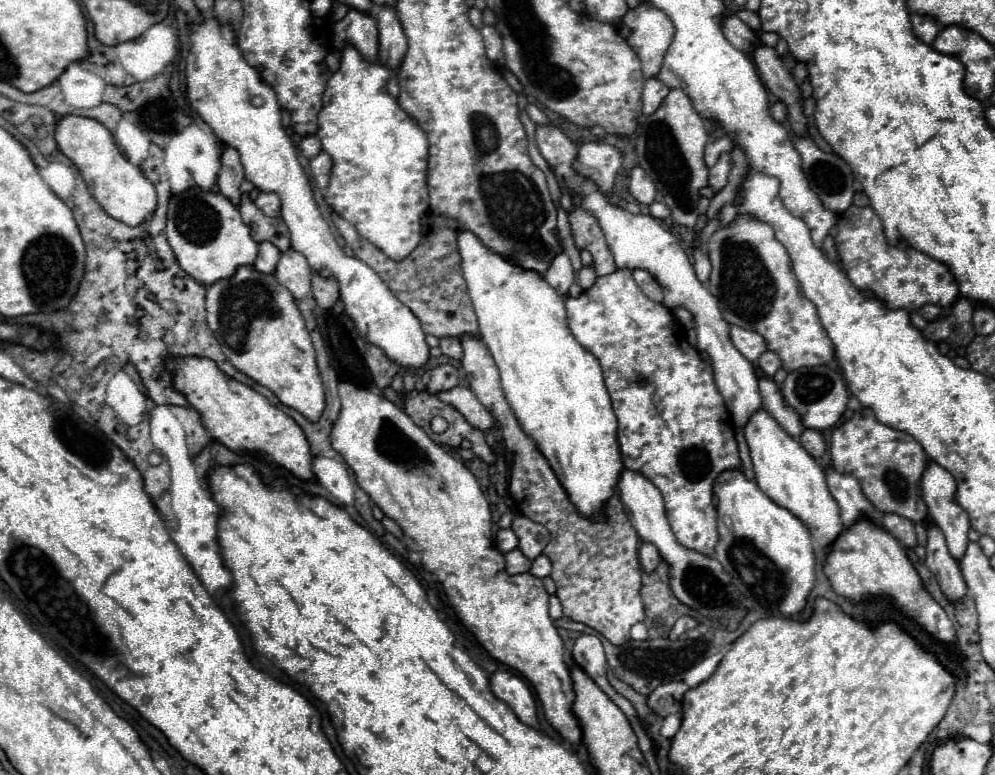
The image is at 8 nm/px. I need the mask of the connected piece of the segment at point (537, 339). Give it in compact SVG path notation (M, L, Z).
M472 232L458 234L458 250L462 256L462 272L478 316L482 342L488 346L500 370L502 390L518 424L522 424L522 430L538 444L538 450L554 468L554 474L562 488L566 488L570 502L578 512L582 512L582 516L590 516L590 520L598 520L598 516L602 516L602 508L606 508L606 500L618 494L618 480L624 470L616 436L618 420L610 404L600 362L576 342L566 322L564 298L548 286L538 272L522 270L506 262L502 256L482 246Z

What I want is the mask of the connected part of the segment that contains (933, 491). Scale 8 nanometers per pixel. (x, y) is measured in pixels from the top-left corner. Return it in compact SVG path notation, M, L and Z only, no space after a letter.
M930 462L922 474L922 498L928 504L928 514L942 530L948 542L950 554L960 560L968 544L968 514L954 502L956 482L942 466Z

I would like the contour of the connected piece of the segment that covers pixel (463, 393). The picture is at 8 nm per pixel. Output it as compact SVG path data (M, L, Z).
M456 386L448 392L440 392L438 398L446 404L452 404L458 412L480 412L482 416L488 414L488 410L478 402L478 398L468 386Z

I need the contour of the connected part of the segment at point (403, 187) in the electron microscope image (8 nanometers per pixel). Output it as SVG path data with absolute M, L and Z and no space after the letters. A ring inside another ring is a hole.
M348 46L342 52L342 62L338 72L328 80L324 92L324 104L318 112L318 132L322 150L332 158L330 184L326 188L326 204L344 220L356 226L358 234L370 240L392 260L404 260L422 238L420 220L428 212L428 138L426 132L398 106L398 102L388 96L386 82L390 70L380 62L366 62L358 50Z

